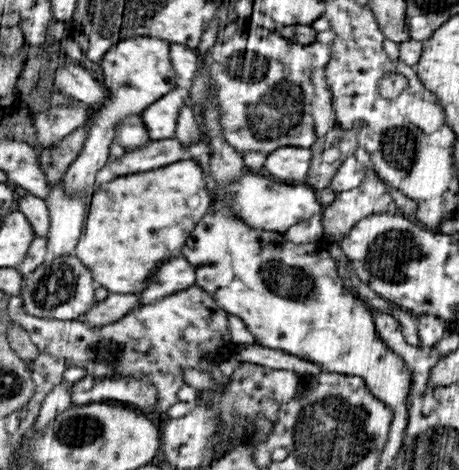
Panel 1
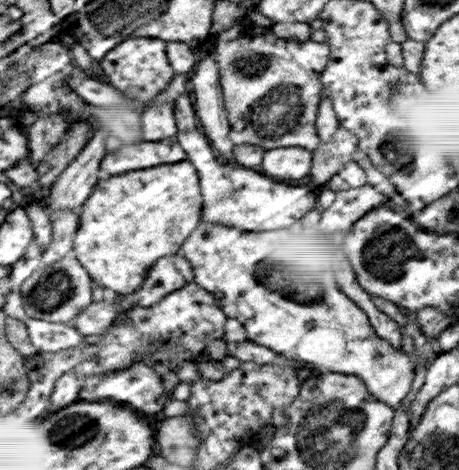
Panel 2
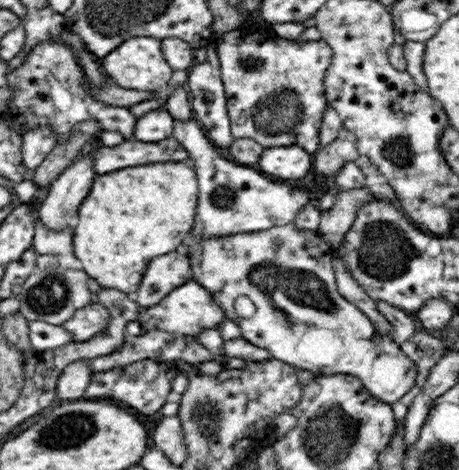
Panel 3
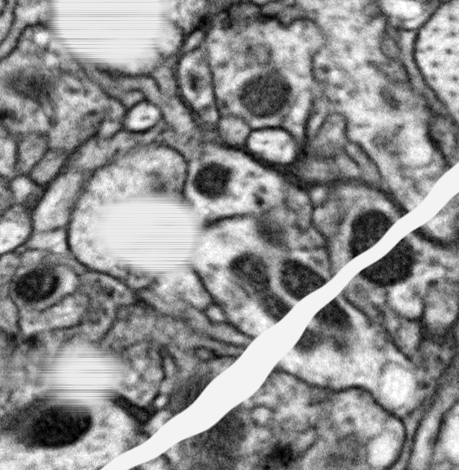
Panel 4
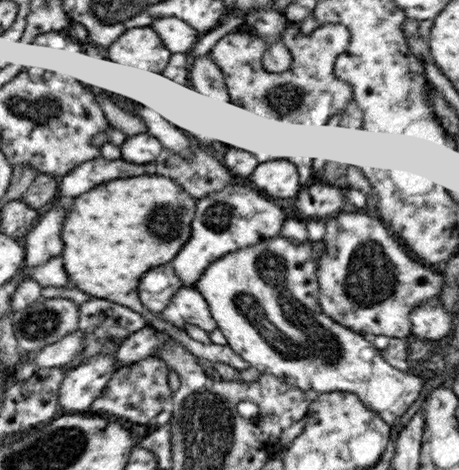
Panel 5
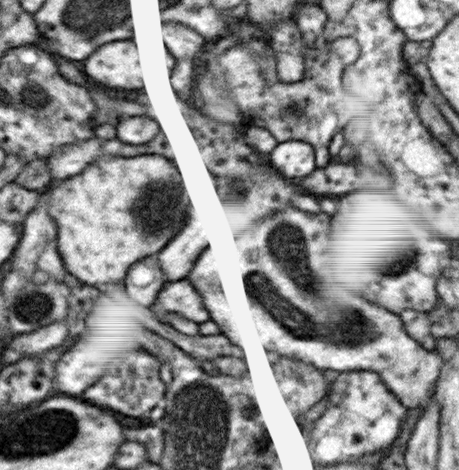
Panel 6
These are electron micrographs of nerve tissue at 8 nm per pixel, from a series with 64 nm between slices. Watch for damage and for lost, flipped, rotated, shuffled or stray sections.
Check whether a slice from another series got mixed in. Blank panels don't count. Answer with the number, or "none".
none

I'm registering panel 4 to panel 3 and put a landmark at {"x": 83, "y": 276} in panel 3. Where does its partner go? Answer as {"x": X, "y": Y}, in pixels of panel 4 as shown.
{"x": 74, "y": 264}

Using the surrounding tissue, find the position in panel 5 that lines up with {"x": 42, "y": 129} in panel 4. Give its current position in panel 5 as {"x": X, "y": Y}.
{"x": 38, "y": 150}

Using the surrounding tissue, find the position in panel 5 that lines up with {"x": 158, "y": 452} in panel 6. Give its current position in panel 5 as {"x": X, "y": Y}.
{"x": 164, "y": 456}

